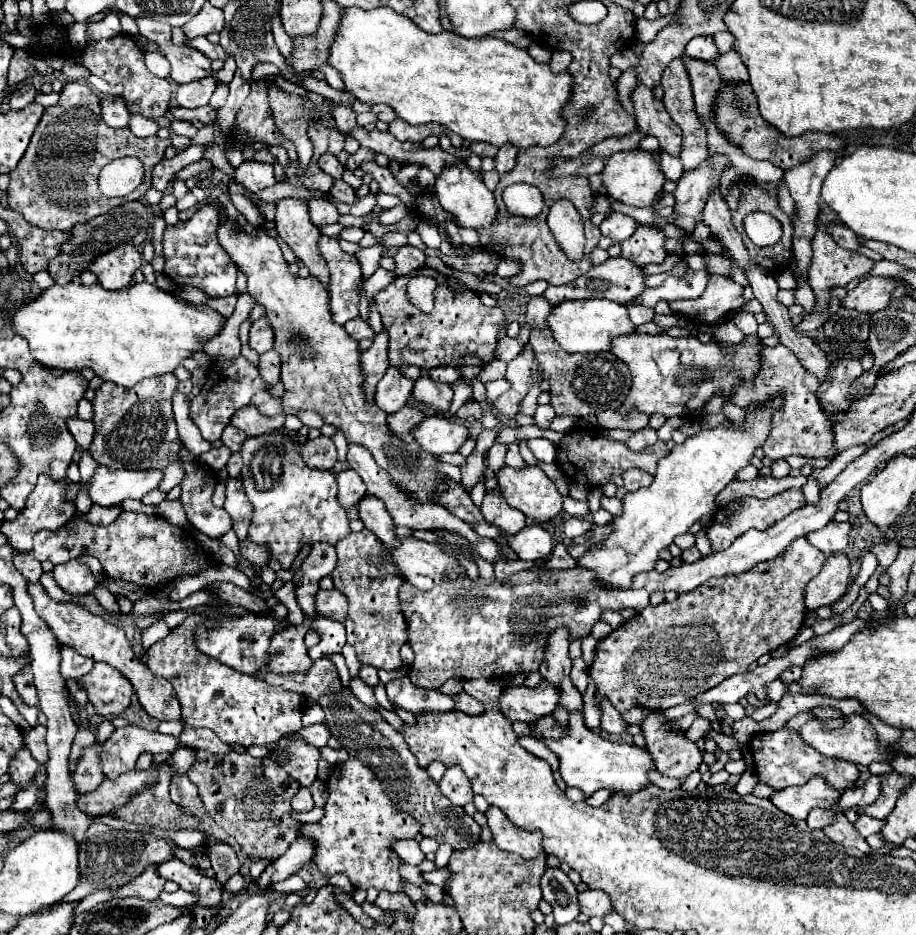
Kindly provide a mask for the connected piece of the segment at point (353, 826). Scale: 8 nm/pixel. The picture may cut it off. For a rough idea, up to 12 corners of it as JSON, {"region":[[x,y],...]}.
{"region":[[360,761],[336,765],[314,863],[358,889],[402,893],[392,843],[420,823]]}

